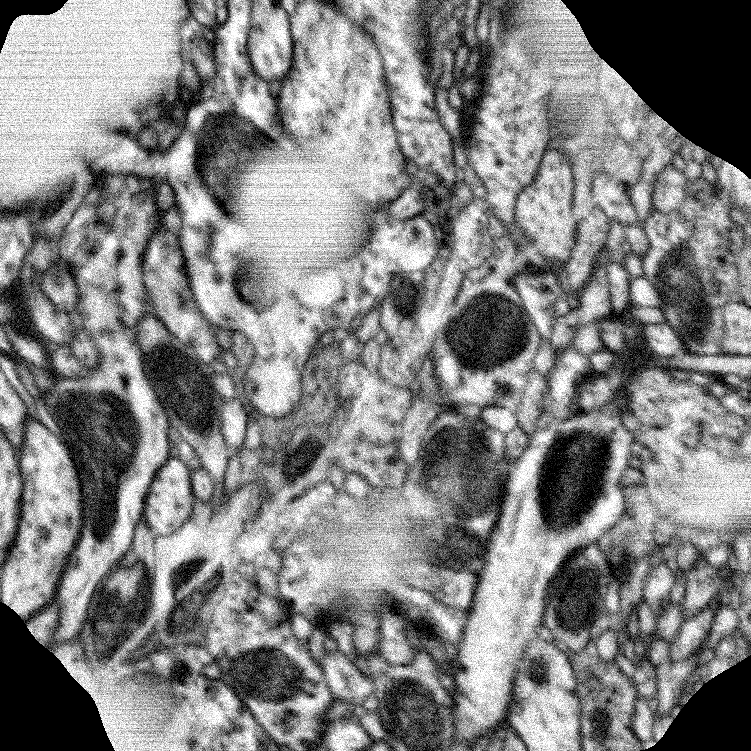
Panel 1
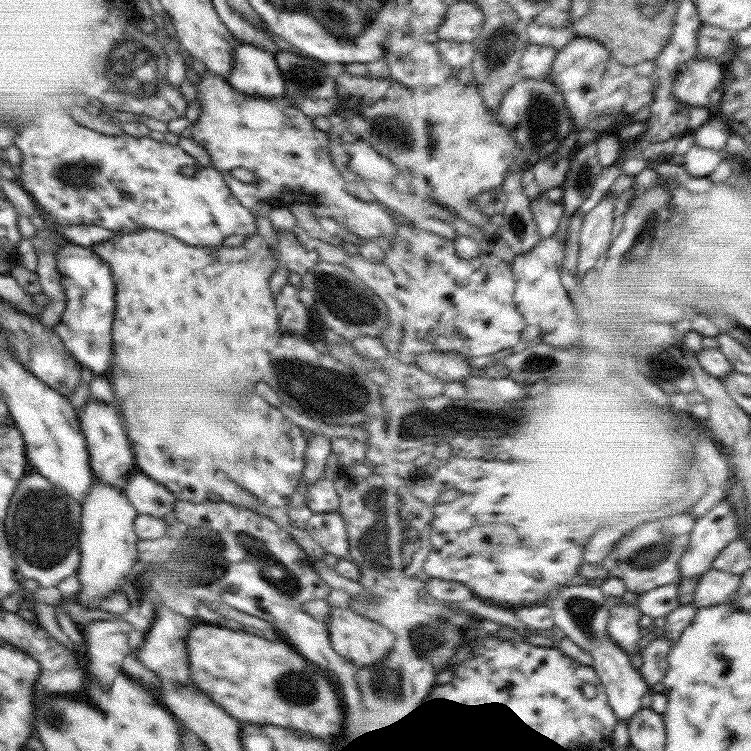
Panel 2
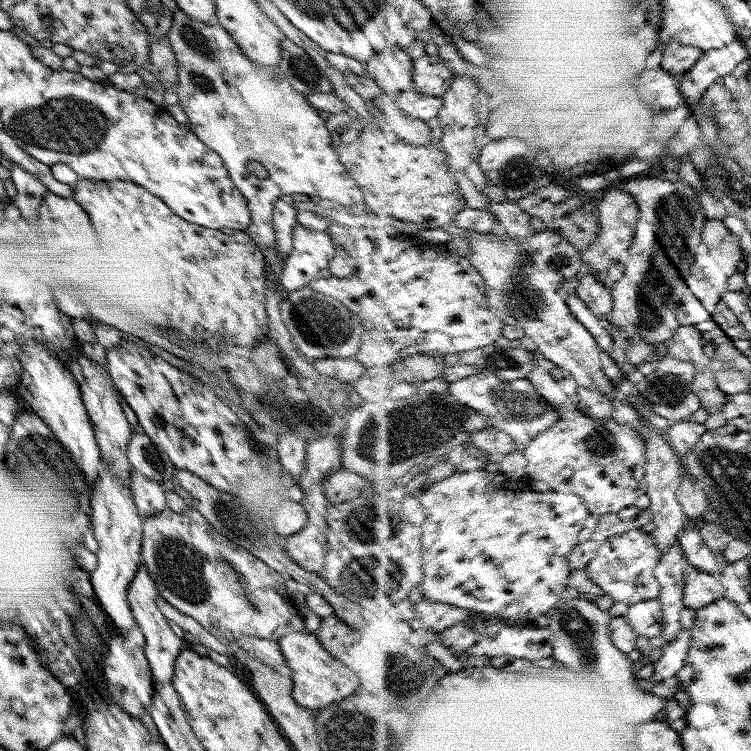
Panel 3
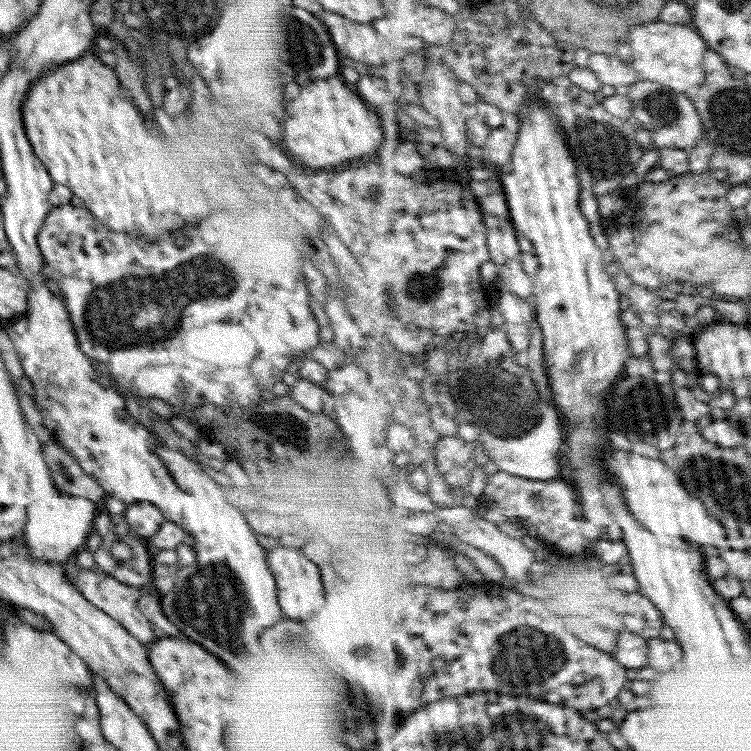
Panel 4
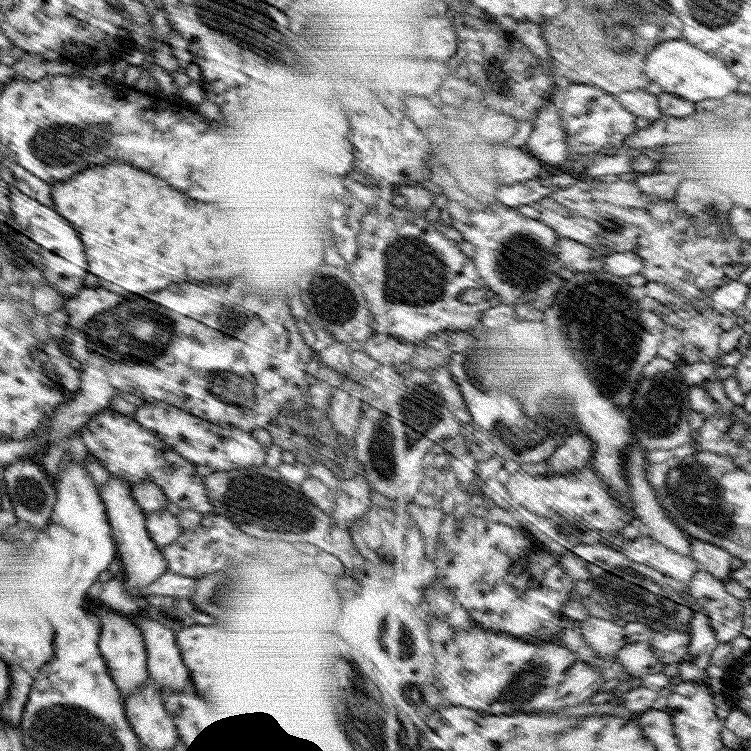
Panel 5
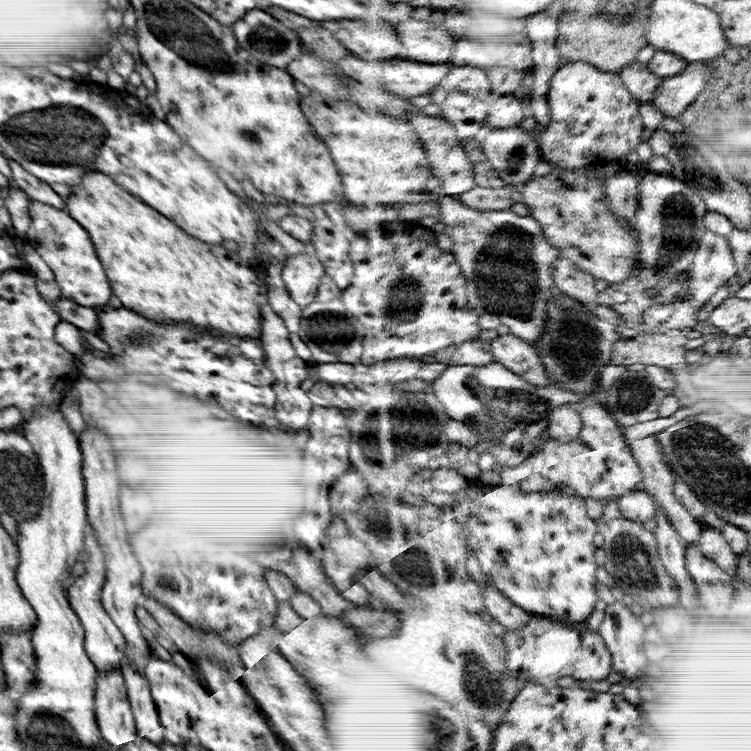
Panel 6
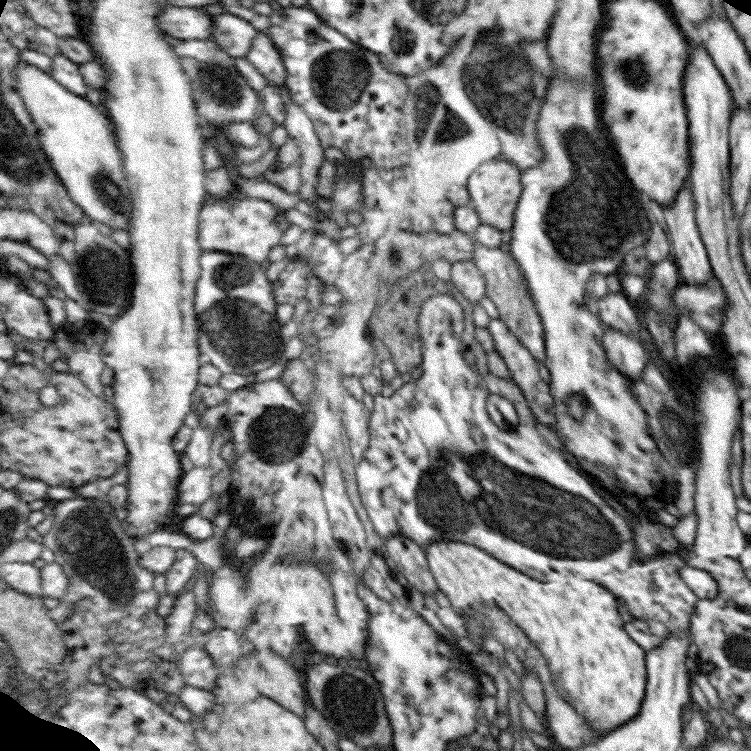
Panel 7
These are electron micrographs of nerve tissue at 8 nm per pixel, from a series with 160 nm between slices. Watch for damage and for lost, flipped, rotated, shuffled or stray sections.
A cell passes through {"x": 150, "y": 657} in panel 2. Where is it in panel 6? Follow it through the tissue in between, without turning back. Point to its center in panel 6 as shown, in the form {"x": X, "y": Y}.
{"x": 124, "y": 586}

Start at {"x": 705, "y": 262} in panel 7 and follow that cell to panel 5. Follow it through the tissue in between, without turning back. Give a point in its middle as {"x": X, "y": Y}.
{"x": 162, "y": 652}

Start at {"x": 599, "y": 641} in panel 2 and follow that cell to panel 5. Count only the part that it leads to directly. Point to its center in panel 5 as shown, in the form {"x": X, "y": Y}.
{"x": 609, "y": 637}

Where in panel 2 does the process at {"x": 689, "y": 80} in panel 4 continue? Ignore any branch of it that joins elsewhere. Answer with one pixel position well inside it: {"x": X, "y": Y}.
{"x": 723, "y": 2}

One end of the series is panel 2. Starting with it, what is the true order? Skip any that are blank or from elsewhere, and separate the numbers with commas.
2, 3, 6, 5, 1, 7, 4

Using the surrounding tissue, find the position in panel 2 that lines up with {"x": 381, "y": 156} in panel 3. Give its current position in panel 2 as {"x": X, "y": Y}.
{"x": 412, "y": 120}

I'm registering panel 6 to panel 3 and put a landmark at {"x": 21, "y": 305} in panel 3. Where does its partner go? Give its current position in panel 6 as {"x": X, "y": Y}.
{"x": 30, "y": 331}

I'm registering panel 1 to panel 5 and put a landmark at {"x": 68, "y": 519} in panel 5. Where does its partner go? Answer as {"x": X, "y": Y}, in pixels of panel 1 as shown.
{"x": 17, "y": 223}

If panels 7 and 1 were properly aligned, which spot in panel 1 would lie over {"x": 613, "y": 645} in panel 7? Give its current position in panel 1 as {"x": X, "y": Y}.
{"x": 313, "y": 48}

